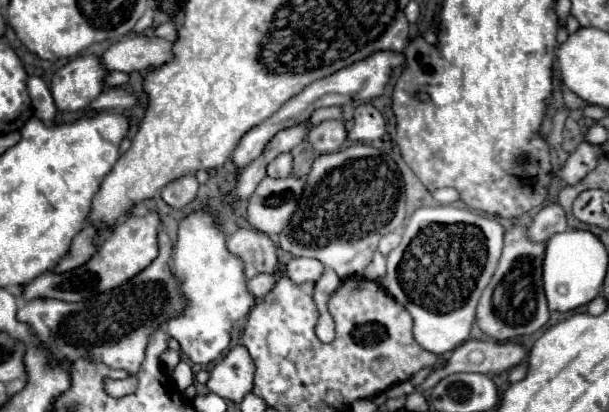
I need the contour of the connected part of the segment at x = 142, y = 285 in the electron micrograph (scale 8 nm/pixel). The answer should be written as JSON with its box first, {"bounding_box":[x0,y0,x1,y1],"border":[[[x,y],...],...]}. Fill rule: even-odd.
{"bounding_box":[17,232,183,376],"border":[[[159,232],[159,256],[139,276],[131,278],[123,286],[119,286],[119,288],[115,288],[115,290],[111,290],[107,294],[99,294],[99,296],[95,296],[91,300],[83,300],[83,302],[75,302],[75,304],[61,302],[61,300],[31,300],[23,308],[19,308],[17,318],[21,322],[31,324],[35,328],[37,336],[41,338],[41,342],[57,358],[77,360],[77,358],[95,356],[97,360],[103,360],[107,366],[123,368],[131,376],[135,376],[139,372],[139,366],[141,366],[143,358],[145,358],[145,346],[147,346],[149,334],[157,326],[163,326],[171,316],[179,314],[181,308],[183,308],[183,298],[179,294],[177,280],[171,276],[169,262],[171,262],[171,240],[169,240],[169,236],[165,232]]]}

